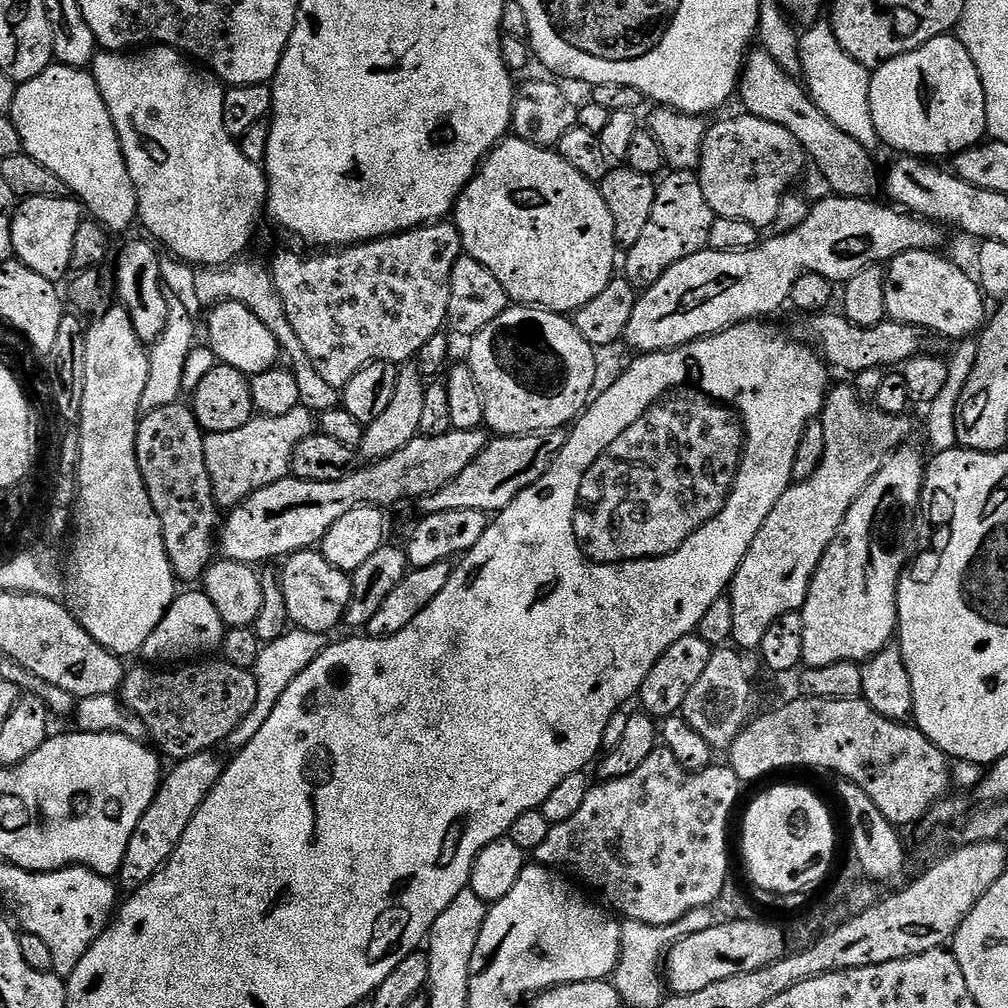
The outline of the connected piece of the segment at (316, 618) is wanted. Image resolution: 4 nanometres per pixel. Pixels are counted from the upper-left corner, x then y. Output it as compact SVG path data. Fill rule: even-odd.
M318 550L291 553L283 564L284 569L278 572L278 583L286 600L289 621L302 630L325 634L331 633L331 628L341 627L352 593L349 573L330 566Z

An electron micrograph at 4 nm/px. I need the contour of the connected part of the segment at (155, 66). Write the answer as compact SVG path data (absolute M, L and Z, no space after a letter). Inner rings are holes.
M144 46L123 52L100 50L90 71L106 102L106 110L110 110L134 182L138 220L141 225L144 223L147 235L157 245L165 244L173 257L191 266L227 265L243 257L256 232L256 223L266 212L268 178L261 165L246 159L239 143L226 130L226 122L222 122L225 85L177 48L167 46Z

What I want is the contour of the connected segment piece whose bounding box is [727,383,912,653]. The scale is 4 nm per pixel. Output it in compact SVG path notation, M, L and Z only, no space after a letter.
M851 383L840 384L837 388L836 385L829 387L824 410L818 419L826 438L826 454L822 454L818 470L810 478L789 484L786 494L778 498L778 506L770 510L770 518L762 522L762 530L754 534L754 542L750 542L750 550L746 550L746 558L742 558L742 566L738 566L727 593L728 601L734 606L731 643L745 653L759 650L766 630L774 621L782 618L782 614L803 609L812 576L818 570L818 562L822 562L822 554L826 554L830 542L834 542L834 534L838 534L838 526L842 526L850 506L854 506L858 494L870 486L893 452L911 441L908 439L912 436L912 424L907 415L895 416L880 411L871 403L861 400Z

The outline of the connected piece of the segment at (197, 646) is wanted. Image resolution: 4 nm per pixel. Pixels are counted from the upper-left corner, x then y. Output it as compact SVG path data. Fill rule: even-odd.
M202 590L181 591L166 610L162 622L154 626L154 634L150 634L150 638L146 638L140 647L139 655L145 656L148 659L145 661L152 666L172 666L177 662L204 658L223 645L225 631L222 618L218 618L218 610L214 610L214 602L210 602Z

